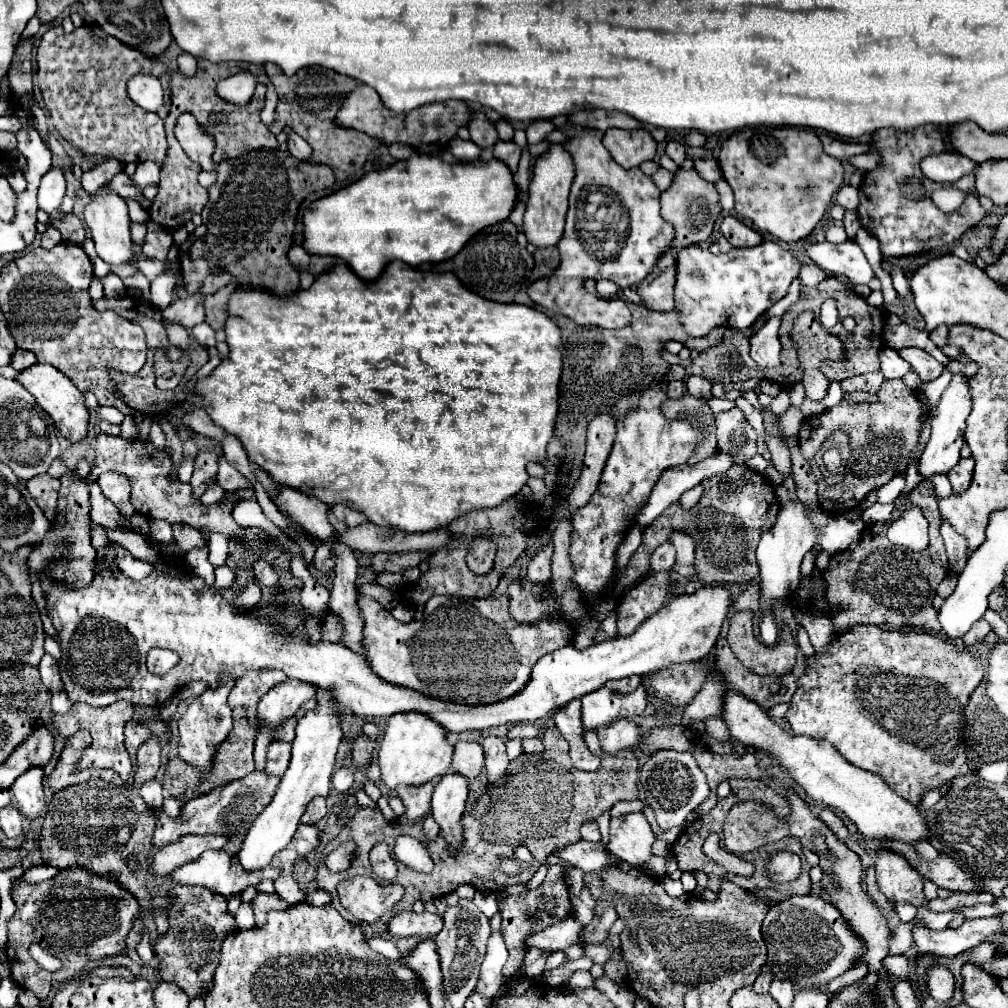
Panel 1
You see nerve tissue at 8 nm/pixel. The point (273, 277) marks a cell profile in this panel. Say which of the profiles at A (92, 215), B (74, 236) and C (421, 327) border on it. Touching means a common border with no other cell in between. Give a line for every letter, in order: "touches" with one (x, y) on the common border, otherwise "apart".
A: apart
B: apart
C: touches (274, 293)

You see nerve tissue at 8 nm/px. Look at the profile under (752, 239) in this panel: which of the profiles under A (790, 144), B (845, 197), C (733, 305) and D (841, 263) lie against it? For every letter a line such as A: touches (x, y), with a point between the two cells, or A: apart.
A: touches (747, 222)
B: apart
C: touches (749, 247)
D: apart

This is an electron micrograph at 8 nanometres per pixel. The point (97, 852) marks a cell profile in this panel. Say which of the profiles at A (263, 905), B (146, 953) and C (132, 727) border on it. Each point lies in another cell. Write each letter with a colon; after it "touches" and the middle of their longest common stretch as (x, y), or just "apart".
A: apart
B: apart
C: touches (143, 743)

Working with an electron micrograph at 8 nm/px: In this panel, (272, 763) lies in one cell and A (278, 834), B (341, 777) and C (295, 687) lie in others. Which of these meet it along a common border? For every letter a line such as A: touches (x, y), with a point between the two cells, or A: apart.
A: touches (288, 761)
B: apart
C: touches (266, 755)

